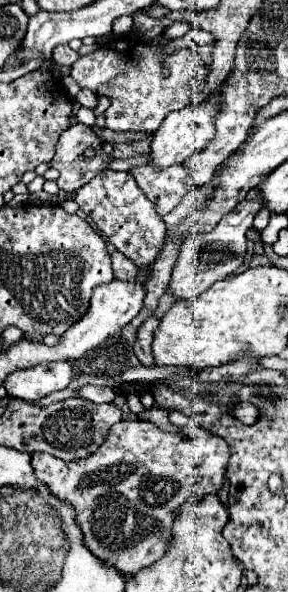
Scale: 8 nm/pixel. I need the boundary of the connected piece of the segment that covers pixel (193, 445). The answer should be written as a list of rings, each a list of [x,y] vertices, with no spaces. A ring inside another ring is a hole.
[[[121,420],[111,428],[107,442],[103,442],[93,456],[79,462],[65,462],[51,454],[33,454],[31,466],[35,470],[35,478],[47,486],[53,496],[75,508],[75,522],[83,532],[83,542],[89,552],[127,576],[151,566],[151,562],[167,552],[167,544],[171,542],[171,522],[175,518],[175,510],[179,510],[183,502],[195,502],[219,492],[227,472],[227,454],[229,446],[221,438],[215,438],[215,434],[207,434],[207,430],[195,426],[195,422],[187,424],[177,434],[167,434],[153,422]],[[109,466],[119,466],[119,472],[107,472]]]

